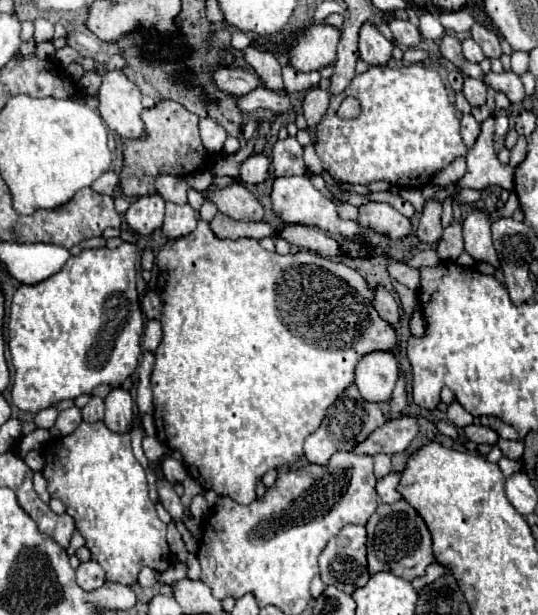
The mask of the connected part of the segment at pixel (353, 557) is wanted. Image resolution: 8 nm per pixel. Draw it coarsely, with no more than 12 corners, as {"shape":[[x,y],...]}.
{"shape":[[344,526],[320,556],[326,586],[362,588],[366,530]]}

